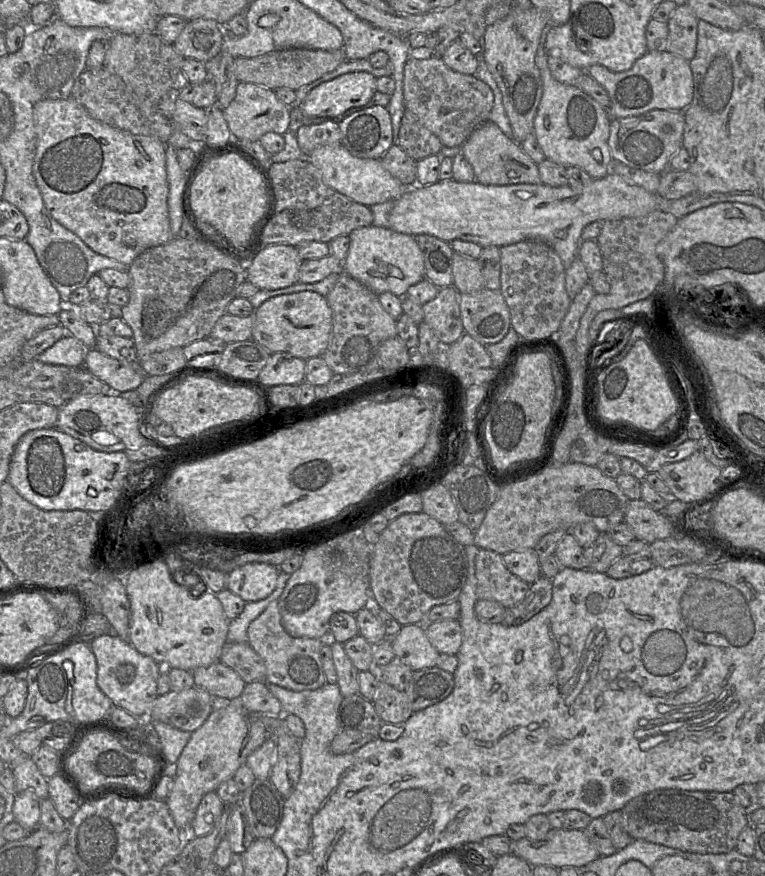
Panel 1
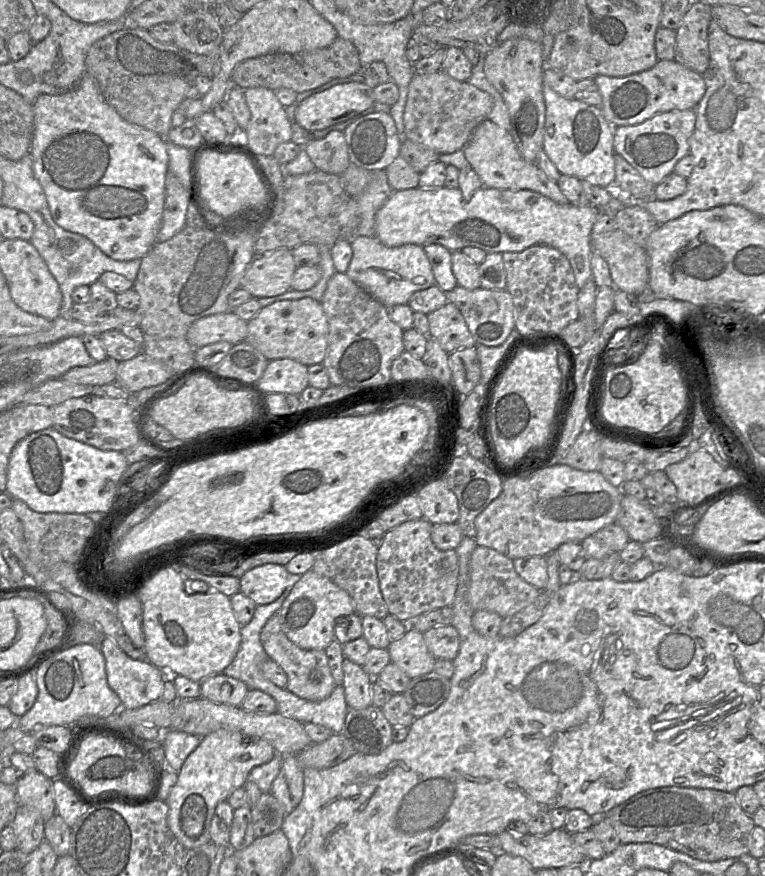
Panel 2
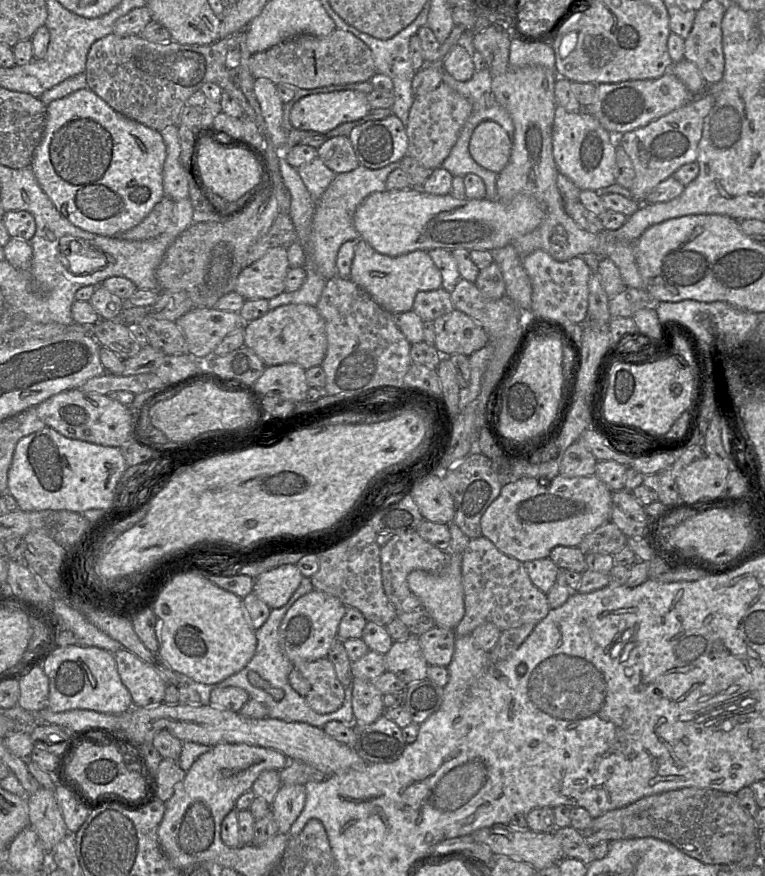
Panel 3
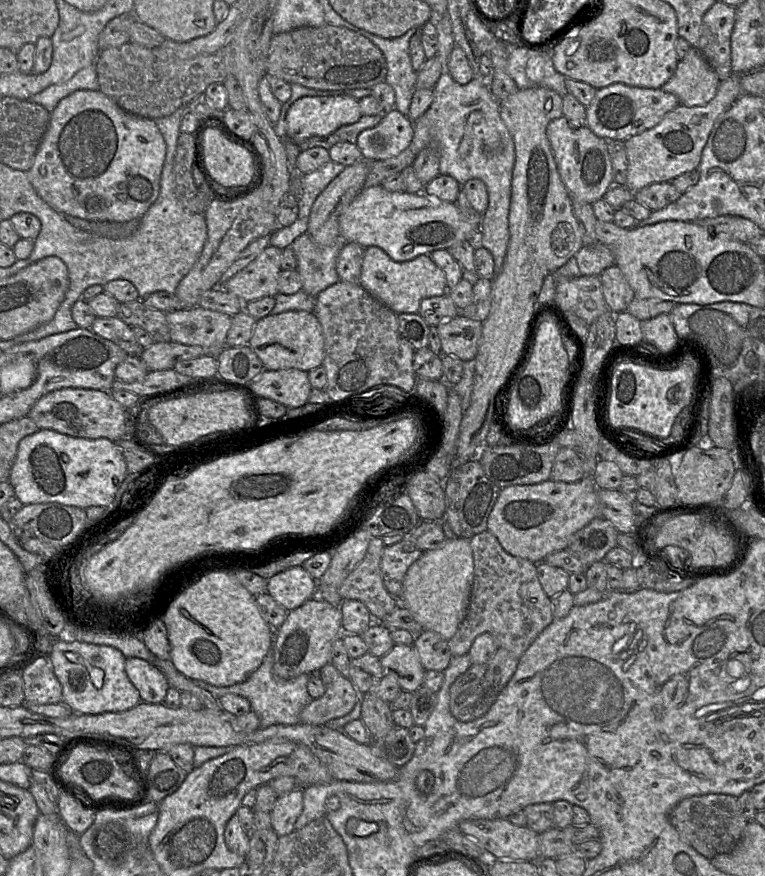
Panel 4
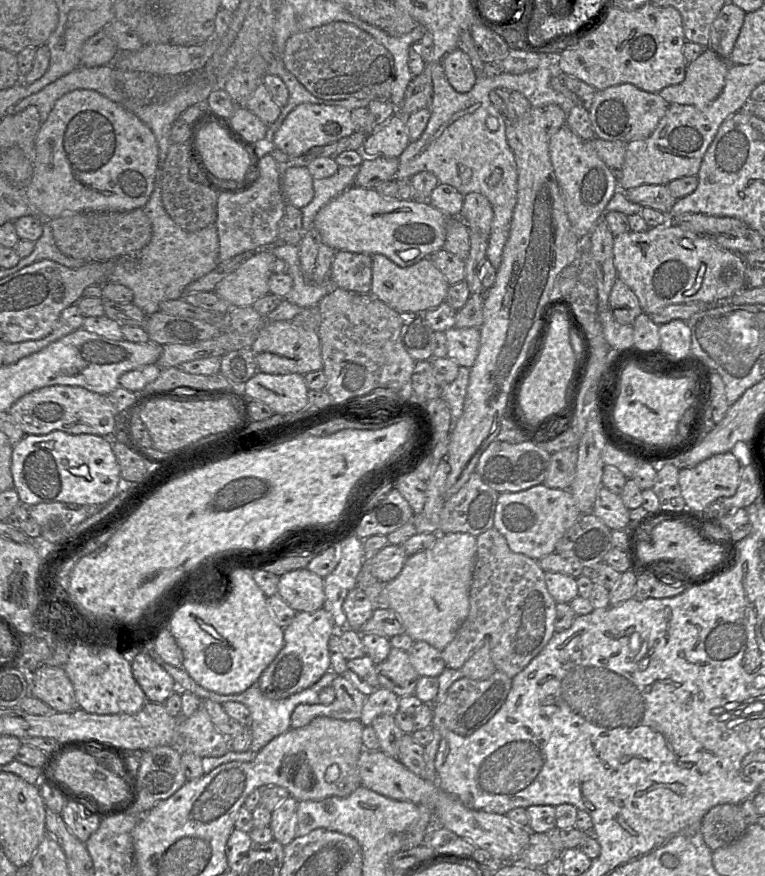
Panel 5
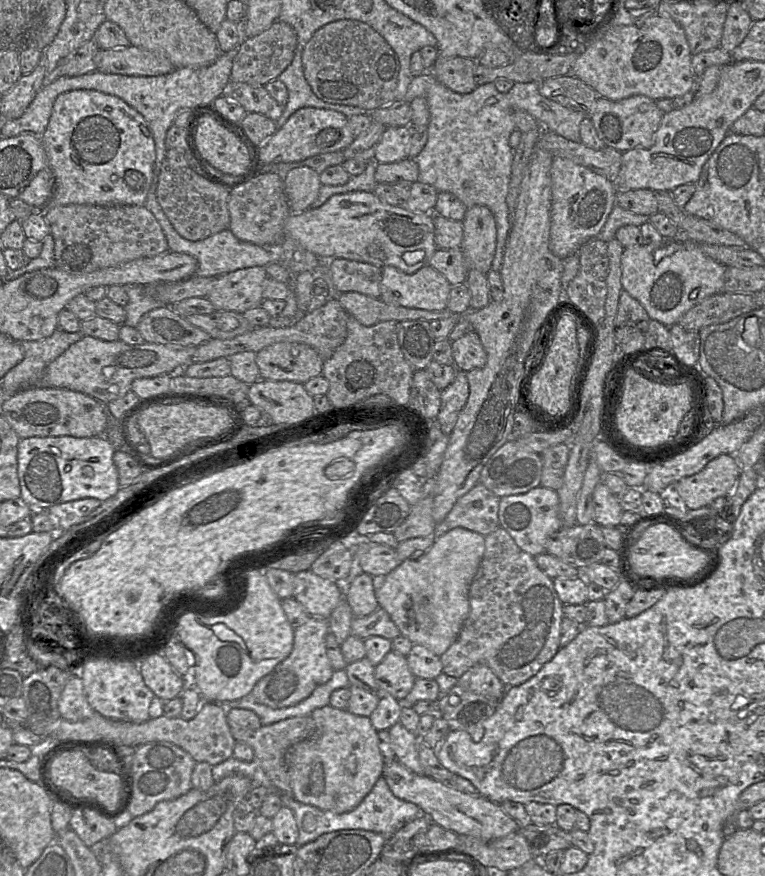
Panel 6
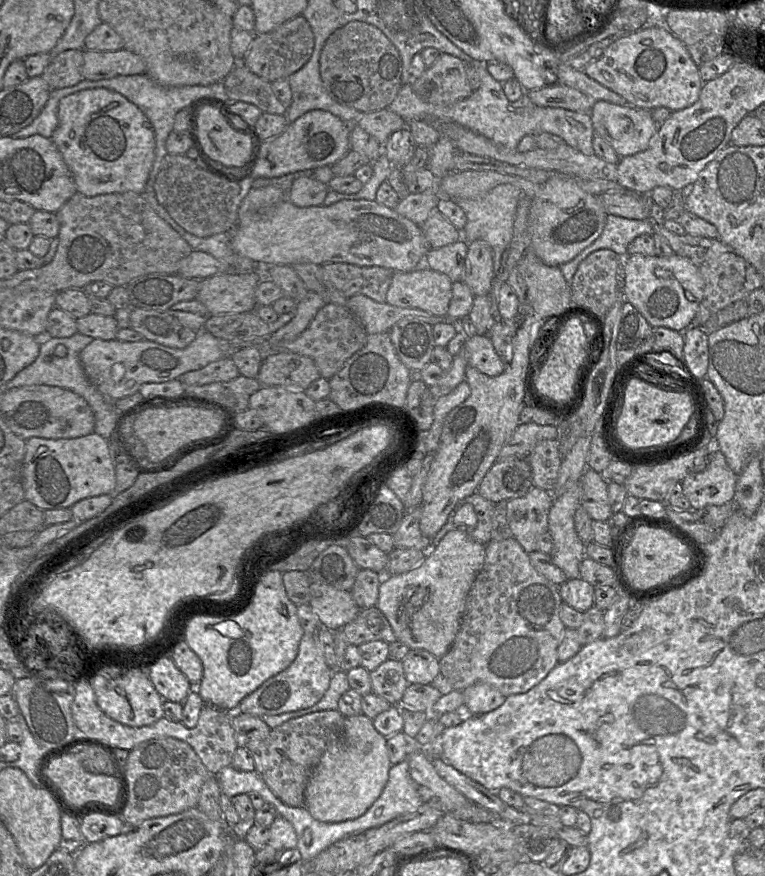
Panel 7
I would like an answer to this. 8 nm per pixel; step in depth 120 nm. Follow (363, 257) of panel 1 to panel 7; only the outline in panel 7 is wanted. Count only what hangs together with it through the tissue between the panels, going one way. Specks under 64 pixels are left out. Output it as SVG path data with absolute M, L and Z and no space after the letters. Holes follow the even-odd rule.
M423 264L410 272L394 271L386 294L392 306L421 309L440 317L446 317L451 297L451 280Z

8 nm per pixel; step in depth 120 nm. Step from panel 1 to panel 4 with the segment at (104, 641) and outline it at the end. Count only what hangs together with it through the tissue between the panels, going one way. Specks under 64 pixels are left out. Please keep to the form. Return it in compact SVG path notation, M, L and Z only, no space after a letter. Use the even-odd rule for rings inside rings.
M130 657L126 658L125 671L143 701L164 702L169 682L164 673L156 666L141 658Z

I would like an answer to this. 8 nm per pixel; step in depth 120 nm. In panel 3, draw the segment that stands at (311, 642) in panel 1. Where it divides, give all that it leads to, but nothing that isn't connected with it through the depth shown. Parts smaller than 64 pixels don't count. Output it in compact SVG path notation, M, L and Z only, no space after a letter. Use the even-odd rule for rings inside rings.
M327 657L314 661L293 661L292 664L311 685L305 699L315 712L328 714L342 706L345 689Z

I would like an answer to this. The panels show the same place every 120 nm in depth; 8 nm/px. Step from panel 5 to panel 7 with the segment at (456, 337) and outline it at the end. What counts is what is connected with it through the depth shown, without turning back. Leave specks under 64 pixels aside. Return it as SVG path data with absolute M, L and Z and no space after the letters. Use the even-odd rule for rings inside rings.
M473 333L464 343L467 364L488 376L498 376L504 365L487 335Z

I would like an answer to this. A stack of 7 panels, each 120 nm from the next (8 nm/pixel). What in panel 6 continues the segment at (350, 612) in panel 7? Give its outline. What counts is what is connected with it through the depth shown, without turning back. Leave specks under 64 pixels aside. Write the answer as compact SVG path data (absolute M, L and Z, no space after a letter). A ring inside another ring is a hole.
M309 570L295 573L294 596L311 616L328 619L344 598L342 585Z

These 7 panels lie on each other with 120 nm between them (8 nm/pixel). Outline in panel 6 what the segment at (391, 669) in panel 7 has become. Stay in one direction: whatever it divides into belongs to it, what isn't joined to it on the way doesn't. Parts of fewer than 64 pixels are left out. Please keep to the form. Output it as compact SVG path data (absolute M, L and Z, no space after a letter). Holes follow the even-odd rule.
M394 650L375 666L374 675L380 693L388 693L397 700L409 694L416 679L408 665L407 656Z

